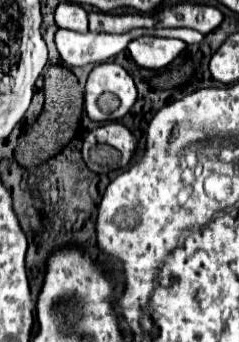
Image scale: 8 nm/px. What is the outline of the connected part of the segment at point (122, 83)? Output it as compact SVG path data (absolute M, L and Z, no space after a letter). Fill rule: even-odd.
M105 62L91 70L91 74L87 78L87 86L85 86L85 110L91 120L97 120L97 122L119 120L131 110L135 100L137 100L135 82L123 66L119 66L115 62ZM103 92L111 92L119 98L117 110L103 112L99 108L97 100Z

